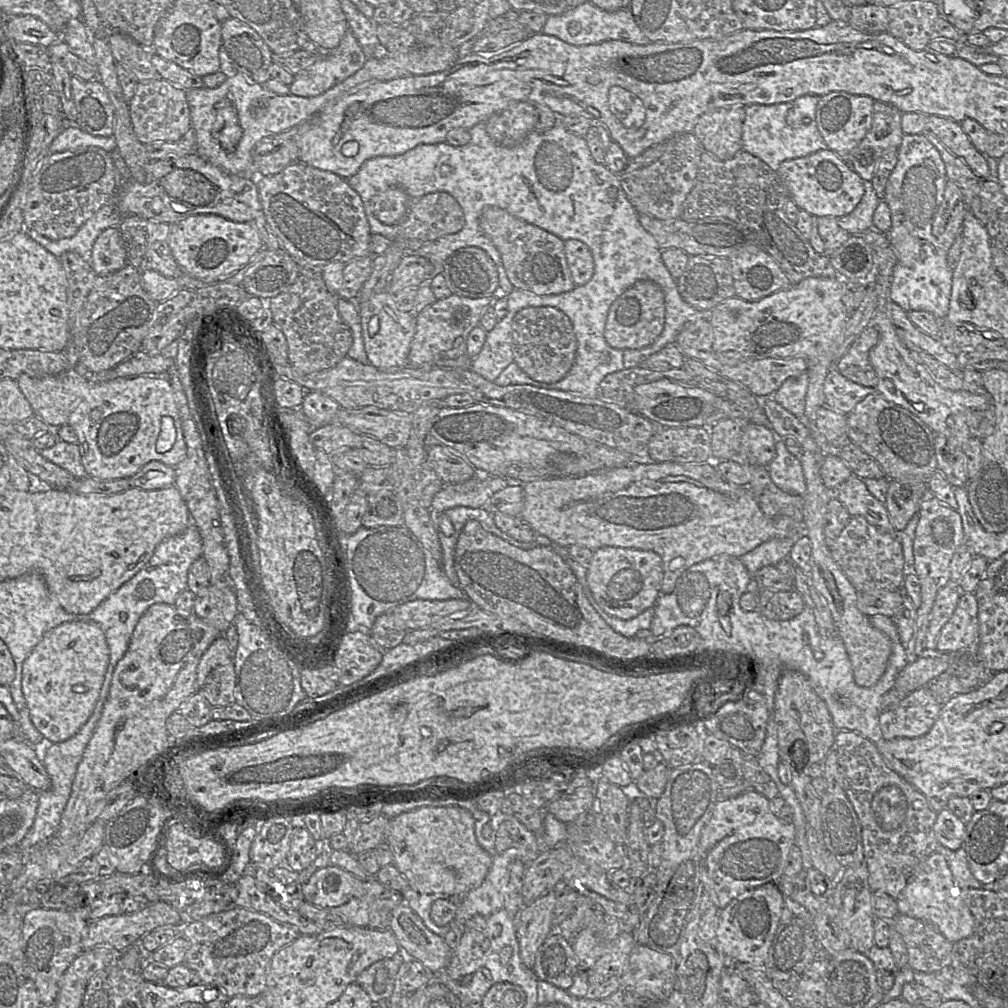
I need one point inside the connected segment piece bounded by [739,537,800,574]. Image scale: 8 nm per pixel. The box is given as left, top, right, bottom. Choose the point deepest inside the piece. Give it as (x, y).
(771, 552)

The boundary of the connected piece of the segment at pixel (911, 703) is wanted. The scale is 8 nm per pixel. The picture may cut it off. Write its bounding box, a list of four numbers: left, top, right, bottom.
[879,687,942,738]

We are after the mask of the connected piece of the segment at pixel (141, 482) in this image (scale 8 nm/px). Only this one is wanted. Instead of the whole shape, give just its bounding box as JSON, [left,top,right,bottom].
[126,461,175,490]

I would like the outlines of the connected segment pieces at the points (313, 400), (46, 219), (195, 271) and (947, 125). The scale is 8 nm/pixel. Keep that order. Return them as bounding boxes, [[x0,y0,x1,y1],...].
[[301,392,342,427],[11,146,116,240],[168,214,264,283],[928,115,992,179]]

